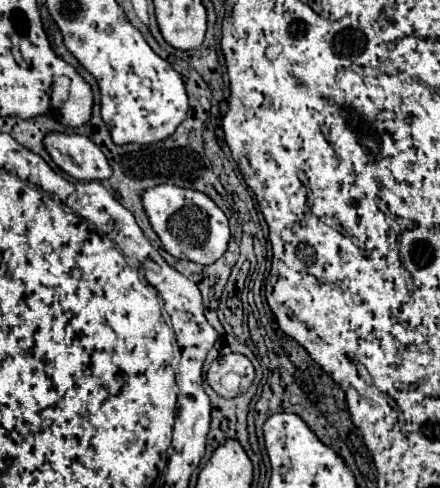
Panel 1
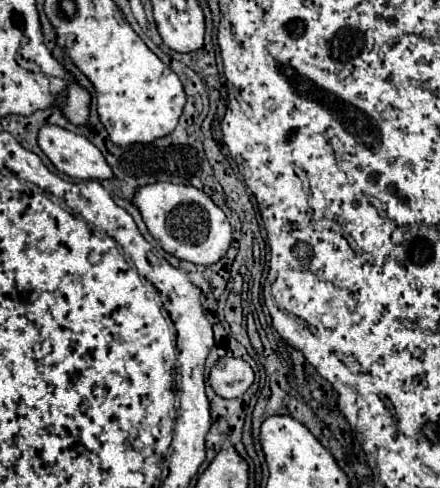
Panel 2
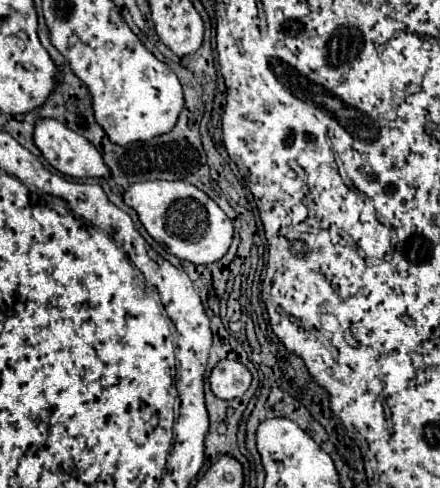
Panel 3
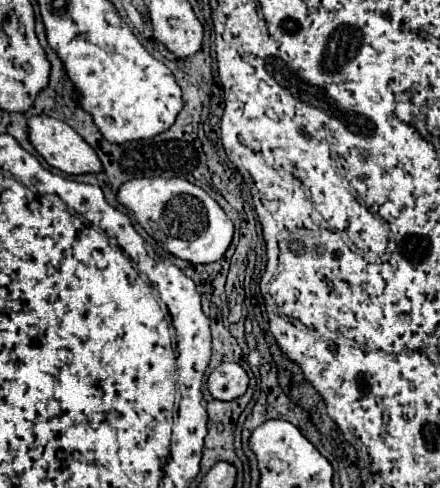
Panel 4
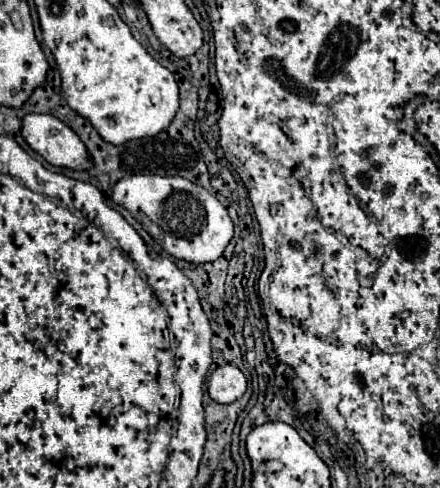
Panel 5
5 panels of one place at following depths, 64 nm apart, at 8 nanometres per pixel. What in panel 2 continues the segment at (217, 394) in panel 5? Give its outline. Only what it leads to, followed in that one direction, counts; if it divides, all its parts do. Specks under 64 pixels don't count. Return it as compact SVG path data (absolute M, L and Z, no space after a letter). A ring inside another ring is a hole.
M220 358L208 376L212 390L222 398L238 398L242 396L250 384L254 382L254 372L250 364L242 358Z

